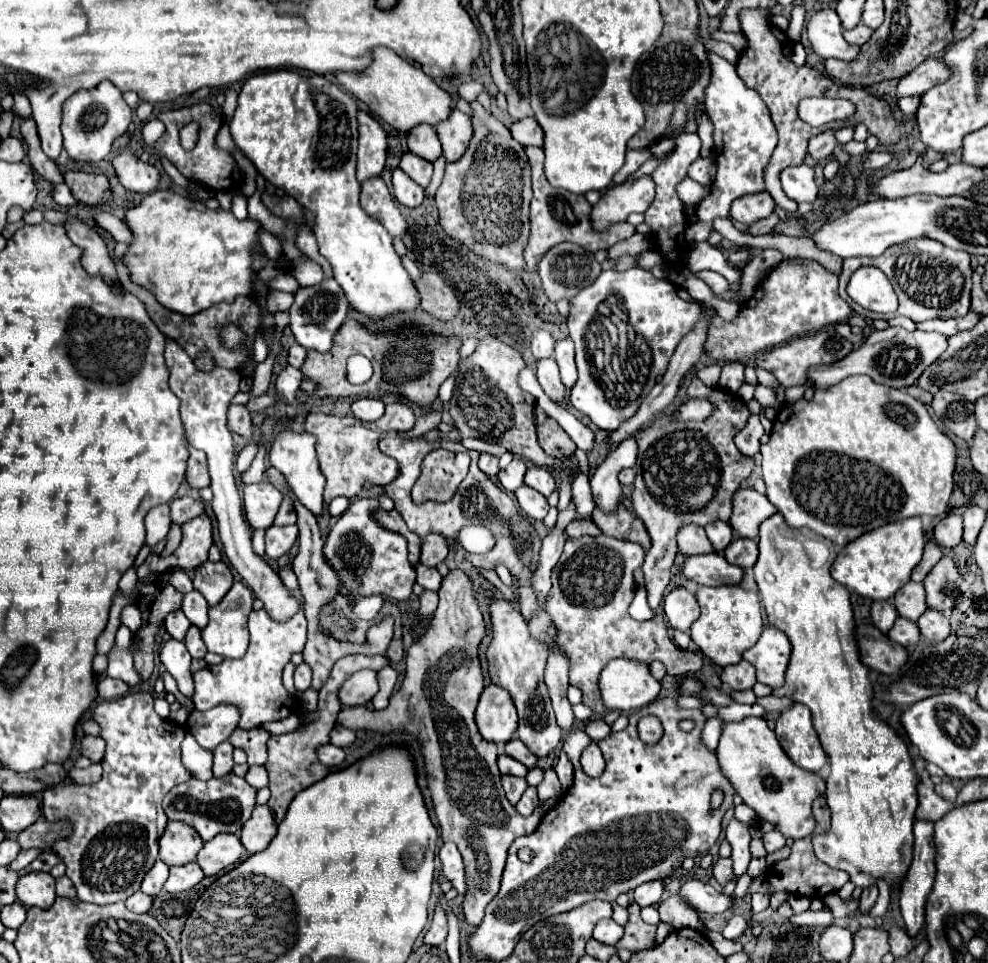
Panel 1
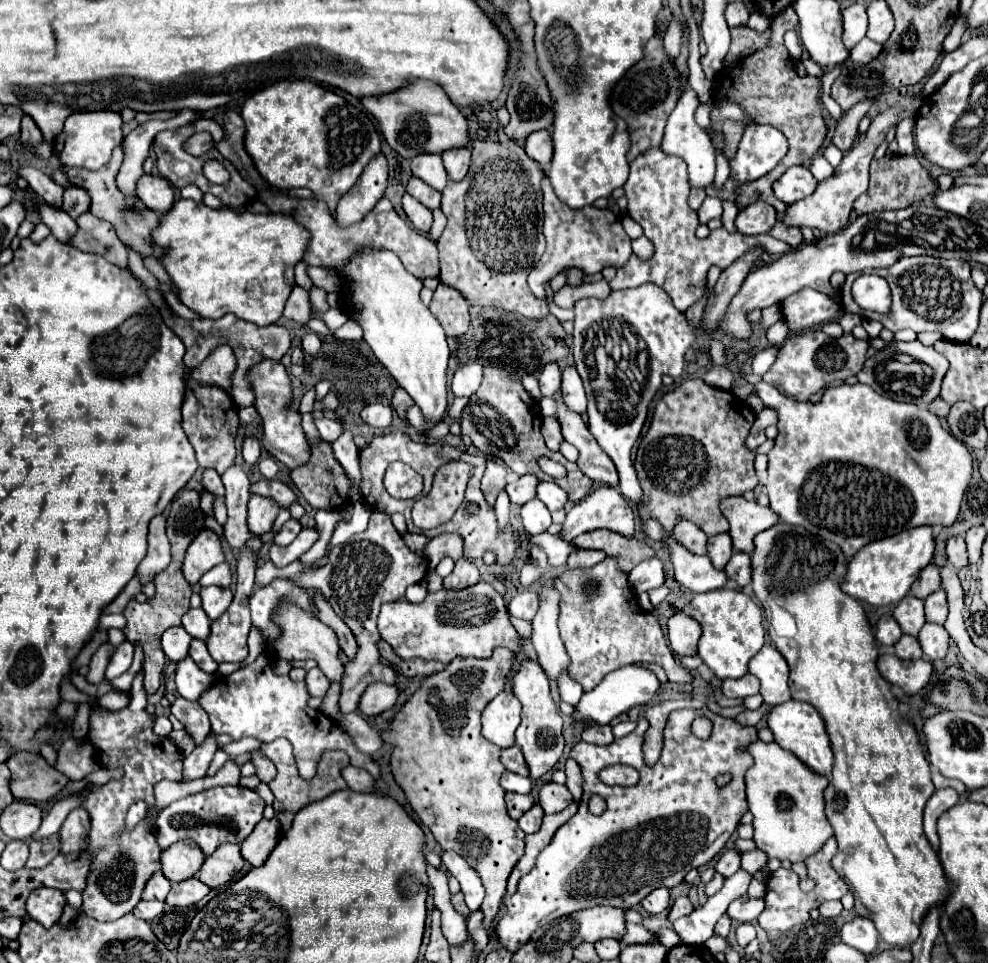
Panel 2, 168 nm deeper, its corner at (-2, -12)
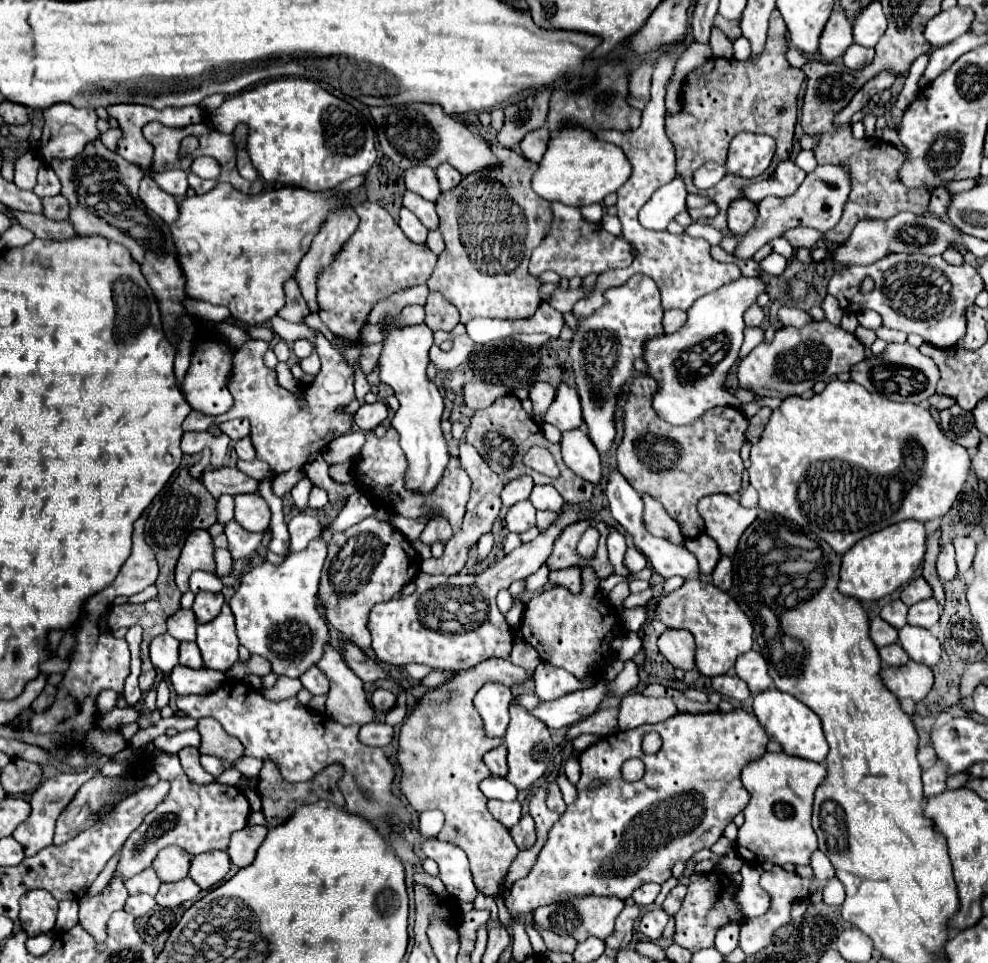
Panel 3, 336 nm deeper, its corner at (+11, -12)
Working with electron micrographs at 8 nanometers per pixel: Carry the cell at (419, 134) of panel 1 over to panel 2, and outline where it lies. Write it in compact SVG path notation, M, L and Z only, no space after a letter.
M418 155L416 159L412 159L412 175L422 179L436 191L442 191L448 181L440 155Z

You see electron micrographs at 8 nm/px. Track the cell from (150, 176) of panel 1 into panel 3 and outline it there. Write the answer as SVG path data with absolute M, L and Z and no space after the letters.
M145 175L141 179L139 185L139 199L145 203L147 209L151 209L153 213L157 213L165 223L173 223L179 215L179 207L175 197L171 197L169 193L165 193L163 189L159 189L153 179L149 175Z

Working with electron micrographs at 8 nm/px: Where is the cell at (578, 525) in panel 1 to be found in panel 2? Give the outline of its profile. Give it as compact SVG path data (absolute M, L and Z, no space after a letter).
M572 549L568 557L568 569L590 569L604 559L604 551L576 551Z

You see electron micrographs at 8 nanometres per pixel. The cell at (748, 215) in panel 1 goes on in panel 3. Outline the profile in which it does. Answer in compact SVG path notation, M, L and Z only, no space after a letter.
M735 199L729 209L727 209L727 221L729 221L729 229L735 235L745 235L753 223L757 219L757 205L751 203L749 199Z

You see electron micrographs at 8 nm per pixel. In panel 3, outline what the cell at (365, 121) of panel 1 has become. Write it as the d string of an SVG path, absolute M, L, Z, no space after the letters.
M343 207L343 211L331 211L331 215L327 215L323 227L315 235L311 249L301 259L297 269L297 283L301 287L303 297L307 299L311 313L319 311L315 299L315 291L317 291L315 281L319 269L333 261L333 255L353 235L355 229L357 229L357 213L353 207Z

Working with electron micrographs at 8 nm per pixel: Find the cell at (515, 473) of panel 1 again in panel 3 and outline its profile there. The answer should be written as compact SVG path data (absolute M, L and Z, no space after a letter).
M521 475L521 477L509 481L509 483L503 487L503 491L501 491L501 501L503 501L505 507L511 507L511 505L515 505L515 503L519 503L519 501L525 501L525 499L529 497L531 489L533 489L533 479L531 479L529 475Z

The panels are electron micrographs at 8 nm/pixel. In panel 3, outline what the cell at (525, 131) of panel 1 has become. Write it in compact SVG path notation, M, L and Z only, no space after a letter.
M535 129L535 131L531 131L531 135L525 135L523 143L519 143L523 157L527 157L529 161L539 163L545 149L547 149L547 139L549 139L547 129Z

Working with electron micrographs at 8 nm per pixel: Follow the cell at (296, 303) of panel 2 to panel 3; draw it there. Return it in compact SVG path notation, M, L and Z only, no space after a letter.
M310 313L303 319L303 323L305 325L320 331L329 341L333 339L333 333L329 330L329 328L321 321L320 317L318 314Z

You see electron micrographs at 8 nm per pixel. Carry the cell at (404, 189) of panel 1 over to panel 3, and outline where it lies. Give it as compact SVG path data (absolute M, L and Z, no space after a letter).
M405 207L399 213L399 227L403 229L403 233L415 241L415 243L425 243L427 239L427 229L423 227L423 223L419 223L419 219L415 215L411 215L411 211L407 211Z

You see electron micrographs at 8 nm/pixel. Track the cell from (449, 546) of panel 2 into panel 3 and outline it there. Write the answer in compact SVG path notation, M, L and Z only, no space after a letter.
M433 519L433 521L429 521L427 523L427 527L423 529L423 533L421 533L421 541L425 543L425 545L433 545L433 543L447 543L447 539L451 539L451 535L453 535L453 529L451 529L451 525L445 521L445 519Z

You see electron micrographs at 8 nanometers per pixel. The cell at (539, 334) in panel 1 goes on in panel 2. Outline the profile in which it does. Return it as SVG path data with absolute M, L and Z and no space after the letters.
M548 363L540 373L540 391L544 397L554 397L560 391L560 367L556 363Z

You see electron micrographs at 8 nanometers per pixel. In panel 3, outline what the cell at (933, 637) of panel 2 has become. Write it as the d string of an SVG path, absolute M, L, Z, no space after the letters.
M905 625L899 631L899 641L901 641L901 647L907 651L907 655L913 661L923 663L927 667L933 667L941 657L939 641L923 627Z

